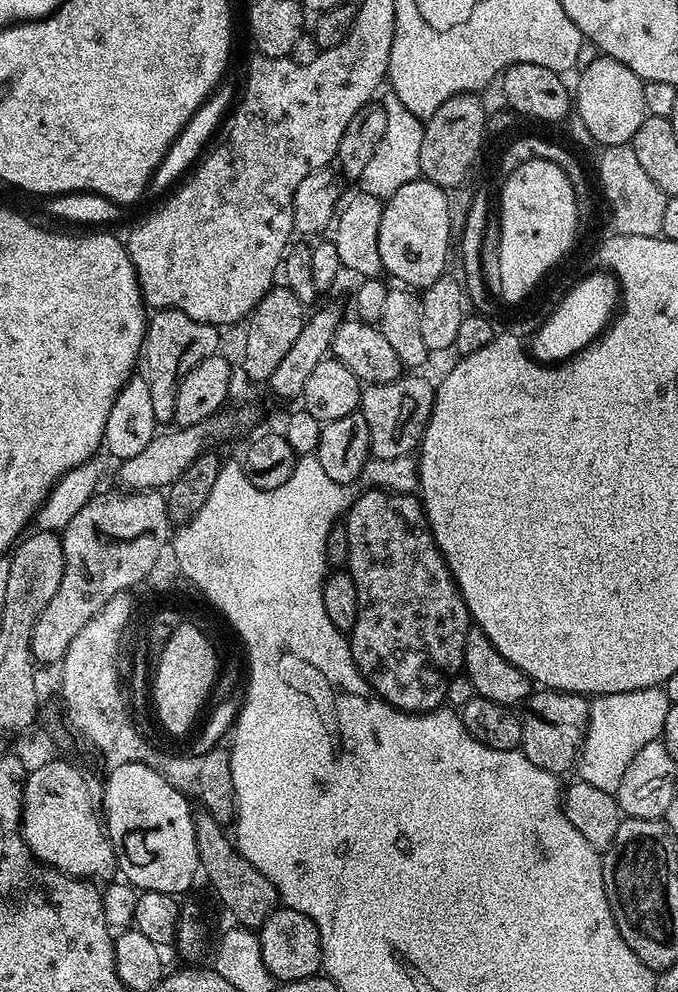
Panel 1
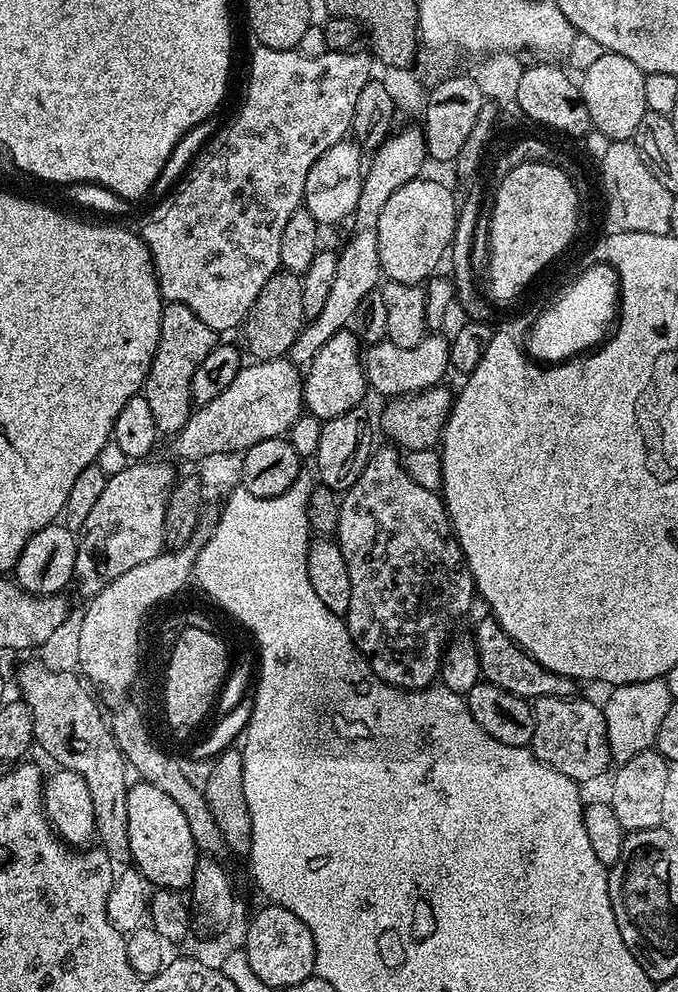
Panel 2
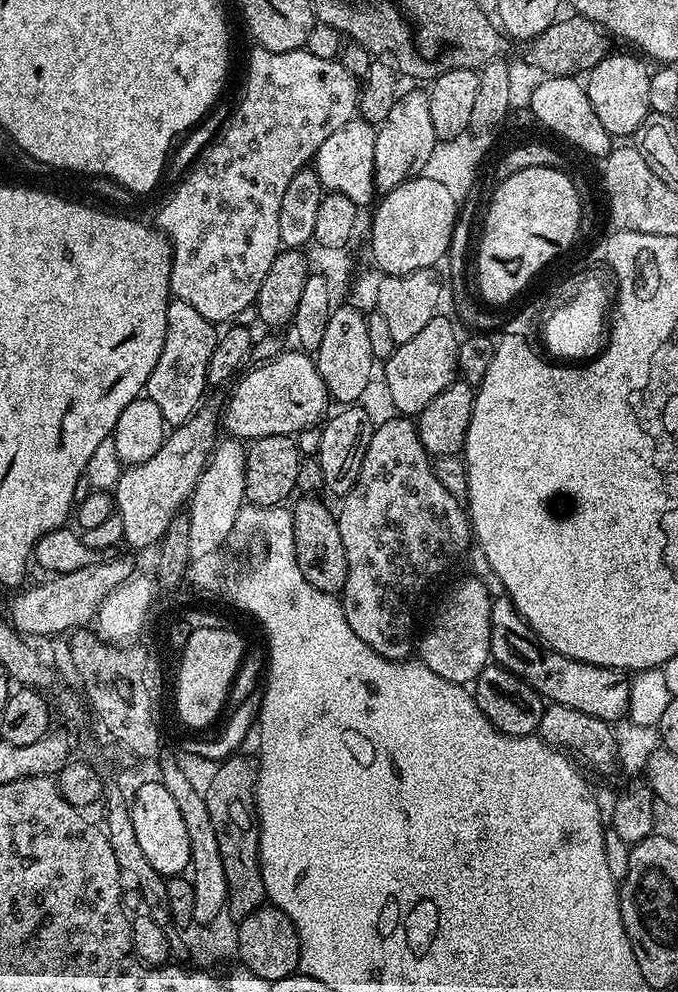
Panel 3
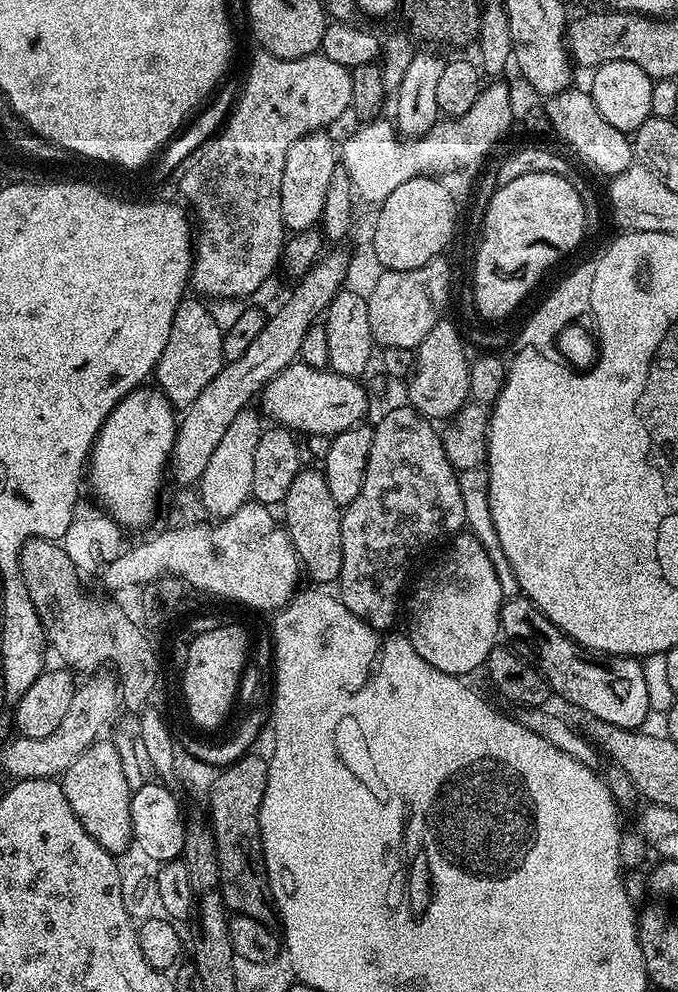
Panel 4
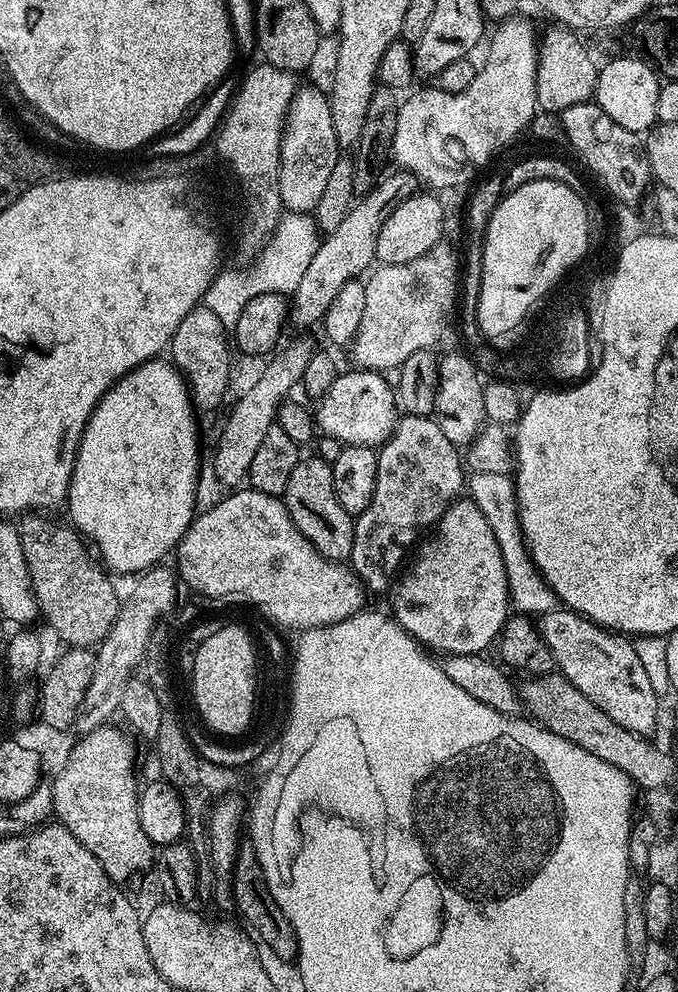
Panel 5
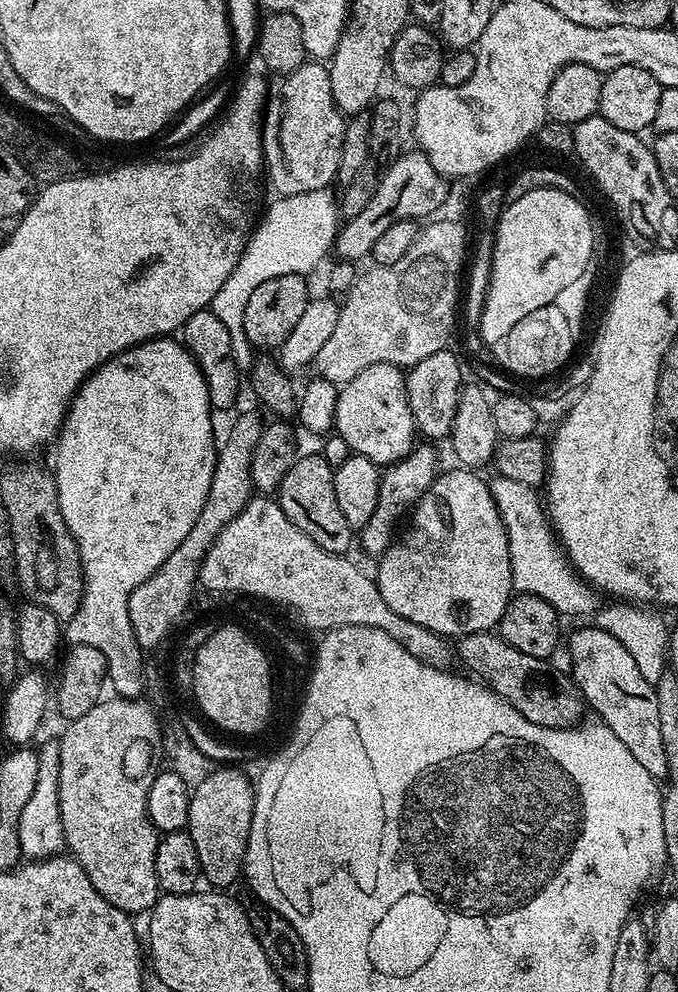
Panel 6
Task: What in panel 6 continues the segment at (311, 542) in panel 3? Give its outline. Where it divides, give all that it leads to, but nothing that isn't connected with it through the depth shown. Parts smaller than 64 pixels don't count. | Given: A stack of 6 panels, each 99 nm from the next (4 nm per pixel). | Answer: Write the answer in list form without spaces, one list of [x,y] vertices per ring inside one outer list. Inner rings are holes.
[[[323,454],[297,455],[294,466],[290,466],[290,470],[282,478],[278,502],[286,518],[290,518],[290,522],[294,522],[294,526],[298,526],[298,530],[302,530],[306,538],[314,538],[314,542],[318,542],[322,550],[344,554],[354,544],[354,529],[350,522],[346,522],[342,509],[338,507],[338,497],[334,494],[334,470]]]

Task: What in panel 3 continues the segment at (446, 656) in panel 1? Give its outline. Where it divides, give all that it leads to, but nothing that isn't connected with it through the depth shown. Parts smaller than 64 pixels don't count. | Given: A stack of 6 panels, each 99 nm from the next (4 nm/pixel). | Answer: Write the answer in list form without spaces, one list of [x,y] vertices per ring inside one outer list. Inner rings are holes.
[[[396,414],[393,417],[393,420],[384,420],[381,424],[379,421],[373,427],[370,446],[366,446],[366,458],[362,458],[362,470],[358,474],[358,482],[354,489],[354,497],[356,496],[356,532],[342,531],[342,546],[346,550],[346,562],[348,563],[342,603],[346,614],[346,622],[350,622],[350,630],[354,630],[354,634],[358,634],[358,638],[362,638],[362,642],[366,642],[366,646],[370,646],[370,650],[374,650],[374,654],[378,654],[387,660],[407,660],[414,652],[412,631],[416,628],[416,603],[419,602],[420,595],[427,590],[428,583],[431,580],[438,579],[467,550],[468,543],[471,545],[474,537],[465,505],[458,498],[454,498],[454,494],[450,494],[450,490],[446,490],[446,486],[442,486],[442,482],[438,482],[433,457],[429,456],[422,446],[415,423],[403,414]]]

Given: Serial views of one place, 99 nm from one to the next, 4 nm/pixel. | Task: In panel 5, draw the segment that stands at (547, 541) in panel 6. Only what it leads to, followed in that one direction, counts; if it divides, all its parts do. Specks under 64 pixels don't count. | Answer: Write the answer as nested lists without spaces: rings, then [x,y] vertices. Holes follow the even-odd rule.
[[[471,473],[466,480],[466,492],[482,510],[486,522],[496,539],[498,550],[502,554],[502,562],[506,566],[508,575],[509,597],[521,596],[524,599],[523,611],[528,614],[543,614],[553,612],[558,606],[554,590],[540,576],[536,563],[528,554],[528,547],[524,545],[524,535],[520,529],[518,506],[516,505],[516,486],[513,477],[509,474],[478,474]]]

